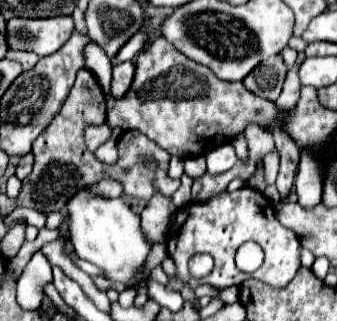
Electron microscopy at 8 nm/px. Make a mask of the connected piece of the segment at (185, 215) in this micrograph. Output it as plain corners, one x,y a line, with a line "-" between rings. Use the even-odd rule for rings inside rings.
238,189
234,193
222,191
204,203
192,201
192,203
180,207
168,239
170,239
168,241
170,257
174,259
177,271
176,277
169,279
166,288
173,291
180,292
180,289
186,284
190,285
192,289
202,284
212,285
214,289
226,289
226,287
246,281
248,277
270,279
274,283
278,279
278,287
286,287
300,267
300,261
298,261
300,241
298,241
296,233
288,231
288,229
284,229
284,225
280,225
280,221
276,219
276,209
274,209
272,201
254,189
-
246,241
256,241
264,249
264,255
266,255
264,265
258,271
254,271
252,275
238,271
234,265
236,249
-
196,253
208,253
214,257
212,273
201,279
196,279
189,274
190,257

